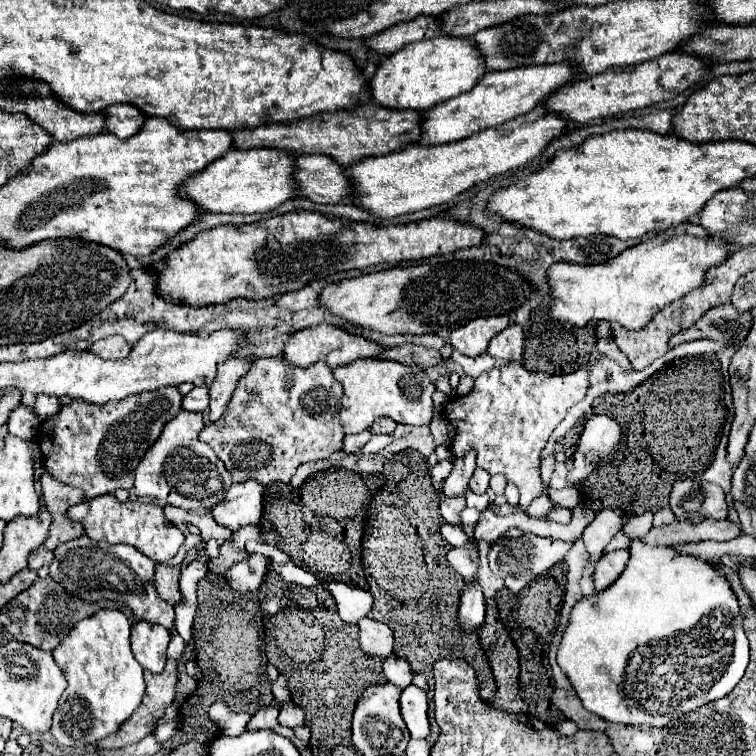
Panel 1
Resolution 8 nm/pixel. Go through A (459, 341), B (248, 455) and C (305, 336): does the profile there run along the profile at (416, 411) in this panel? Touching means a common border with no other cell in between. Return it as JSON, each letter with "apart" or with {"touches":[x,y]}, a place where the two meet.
{"A":"apart","B":{"touches":[340,401]},"C":{"touches":[355,360]}}

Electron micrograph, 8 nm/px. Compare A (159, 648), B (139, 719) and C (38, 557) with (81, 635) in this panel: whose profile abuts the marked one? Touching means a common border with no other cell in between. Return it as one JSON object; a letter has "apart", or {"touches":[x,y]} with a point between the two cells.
{"A":{"touches":[133,652]},"B":{"touches":[133,712]},"C":"apart"}

